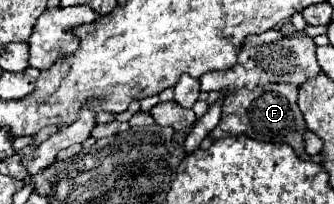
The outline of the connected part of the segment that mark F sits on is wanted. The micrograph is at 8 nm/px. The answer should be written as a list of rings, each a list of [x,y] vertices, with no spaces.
[[[266,84],[266,86],[256,86],[254,90],[236,90],[230,92],[224,98],[222,104],[222,120],[220,124],[210,132],[214,140],[222,136],[240,136],[248,134],[254,140],[264,140],[264,142],[286,142],[290,144],[298,156],[308,160],[310,156],[304,152],[304,140],[302,134],[306,130],[304,118],[298,110],[298,88],[294,84]]]

